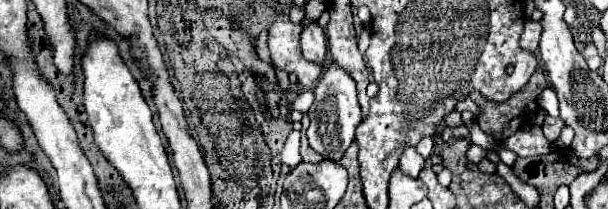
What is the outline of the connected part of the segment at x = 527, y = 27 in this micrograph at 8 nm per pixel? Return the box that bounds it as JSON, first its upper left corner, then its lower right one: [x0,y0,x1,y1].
[520,20,542,52]

